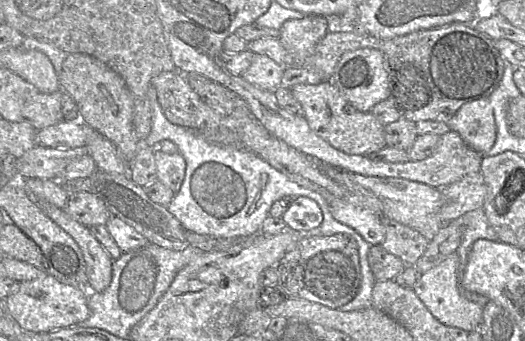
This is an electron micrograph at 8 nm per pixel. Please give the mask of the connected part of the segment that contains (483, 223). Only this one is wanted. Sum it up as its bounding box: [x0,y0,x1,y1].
[455,208,499,289]

